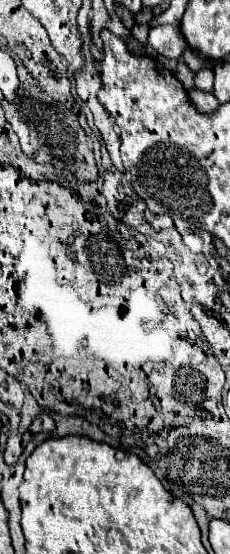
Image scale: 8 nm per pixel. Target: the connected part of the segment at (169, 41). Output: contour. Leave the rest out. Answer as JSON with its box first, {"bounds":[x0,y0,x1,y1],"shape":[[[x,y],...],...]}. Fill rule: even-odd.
{"bounds":[147,25,185,59],"shape":[[[157,25],[149,29],[147,45],[163,57],[179,59],[183,55],[185,39],[179,31],[179,25]]]}

